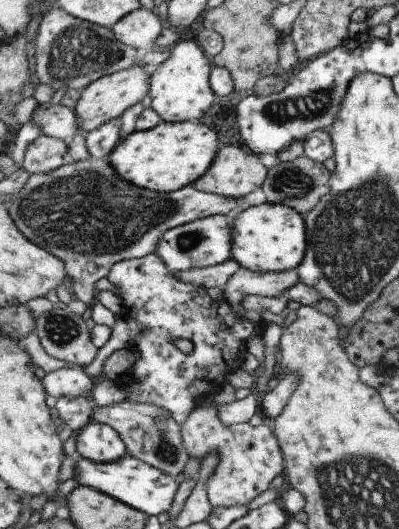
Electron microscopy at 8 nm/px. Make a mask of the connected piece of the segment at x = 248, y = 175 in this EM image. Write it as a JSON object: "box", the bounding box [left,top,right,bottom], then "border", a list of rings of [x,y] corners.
{"box":[194,144,268,199],"border":[[[221,144],[216,162],[194,183],[202,192],[238,199],[262,188],[268,169],[258,154],[246,153],[242,147]]]}

